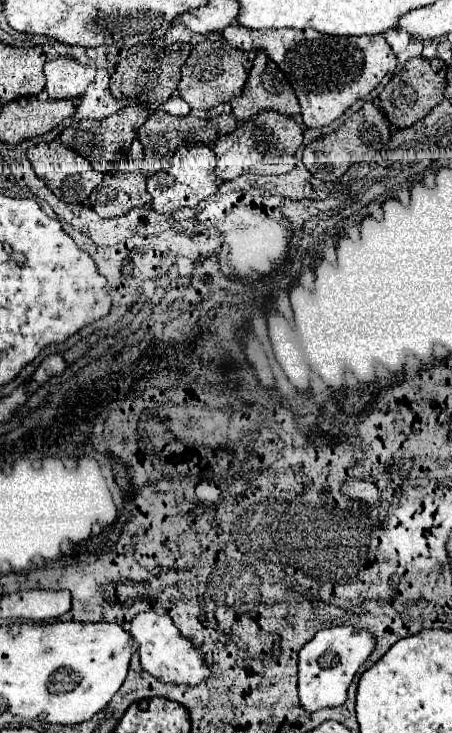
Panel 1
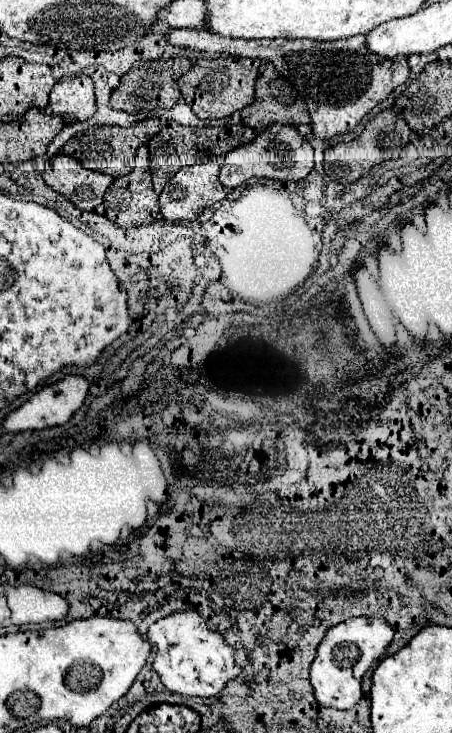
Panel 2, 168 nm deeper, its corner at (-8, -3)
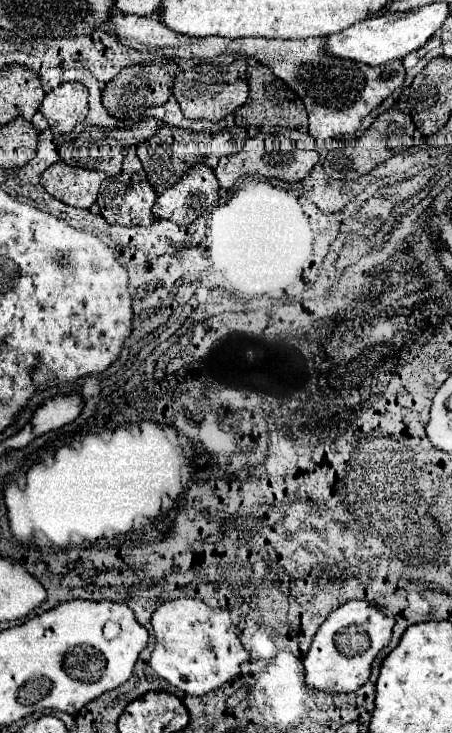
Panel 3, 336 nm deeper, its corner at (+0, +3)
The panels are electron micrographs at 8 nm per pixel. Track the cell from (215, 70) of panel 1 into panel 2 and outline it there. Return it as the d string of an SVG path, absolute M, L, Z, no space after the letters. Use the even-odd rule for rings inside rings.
M237 56L203 58L187 74L183 74L179 78L179 90L185 98L185 102L193 108L197 118L201 118L201 120L225 118L253 102L259 64L261 64L259 60L249 60L249 58L241 58L241 56L239 58Z

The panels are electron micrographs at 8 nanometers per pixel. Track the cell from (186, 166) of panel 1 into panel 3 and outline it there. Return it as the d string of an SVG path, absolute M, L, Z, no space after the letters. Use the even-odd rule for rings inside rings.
M201 164L191 168L191 172L181 182L171 186L157 198L153 214L157 218L171 220L179 226L187 226L197 216L203 214L201 210L207 210L217 202L219 202L217 178L213 170Z

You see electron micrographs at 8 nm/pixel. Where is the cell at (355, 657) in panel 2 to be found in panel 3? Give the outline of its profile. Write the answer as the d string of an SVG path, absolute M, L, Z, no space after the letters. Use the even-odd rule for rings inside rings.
M365 600L345 602L331 612L331 616L317 630L303 660L305 682L323 692L355 692L369 680L371 664L375 656L389 644L393 624L395 616L391 612L383 612Z

